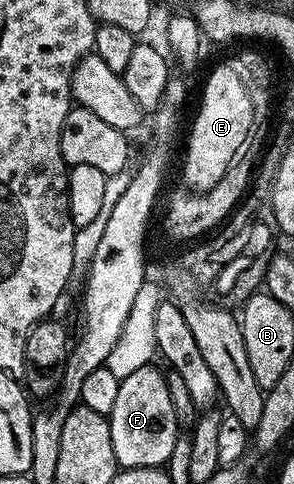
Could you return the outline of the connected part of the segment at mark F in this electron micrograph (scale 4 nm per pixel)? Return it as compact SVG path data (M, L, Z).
M155 366L135 370L133 374L119 382L117 402L113 402L111 437L115 463L124 468L158 468L166 465L177 450L175 444L181 429L173 410L173 393L167 377Z

